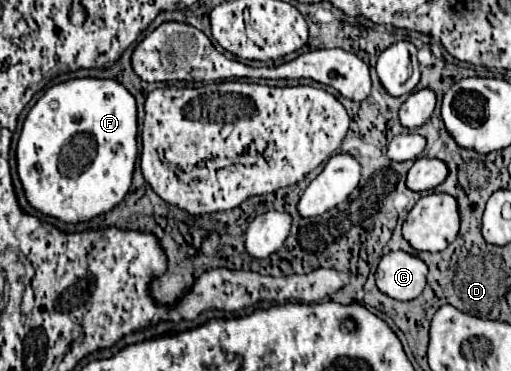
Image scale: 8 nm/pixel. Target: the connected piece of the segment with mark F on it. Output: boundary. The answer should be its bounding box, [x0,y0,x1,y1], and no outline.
[16,78,138,224]

